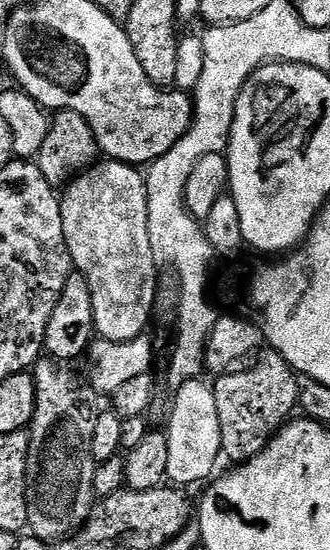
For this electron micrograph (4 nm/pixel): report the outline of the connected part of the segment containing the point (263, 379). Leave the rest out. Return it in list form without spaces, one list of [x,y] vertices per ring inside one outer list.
[[[269,356],[262,365],[255,364],[239,373],[221,374],[212,385],[222,432],[222,453],[234,463],[251,461],[263,453],[275,433],[291,420],[290,412],[299,404],[299,378],[283,357]]]

